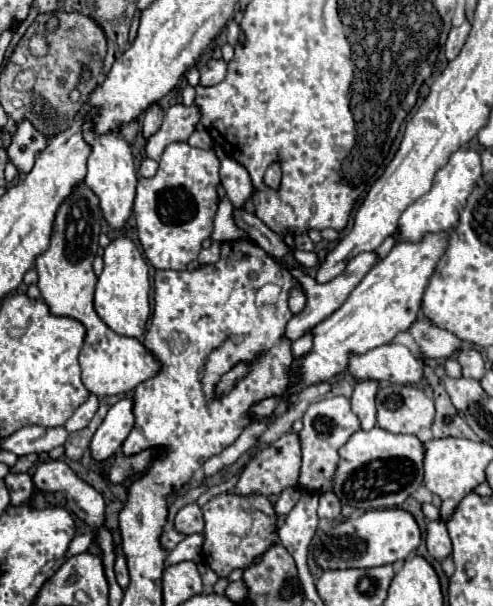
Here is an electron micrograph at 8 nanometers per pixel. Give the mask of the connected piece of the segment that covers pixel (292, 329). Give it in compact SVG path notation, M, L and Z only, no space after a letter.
M362 252L362 254L354 256L354 258L348 262L348 266L344 268L342 274L338 274L336 278L332 278L332 280L326 282L326 284L318 284L312 276L304 274L302 270L290 268L290 272L296 276L296 280L302 284L302 288L304 288L304 292L306 292L306 308L302 310L302 314L292 316L292 320L290 320L288 326L286 326L286 336L288 336L290 340L296 340L298 336L302 336L302 332L308 332L310 328L318 326L322 320L326 320L328 316L332 316L332 314L346 302L346 298L350 296L350 292L362 282L362 278L370 272L370 268L372 268L376 262L378 262L376 252Z

